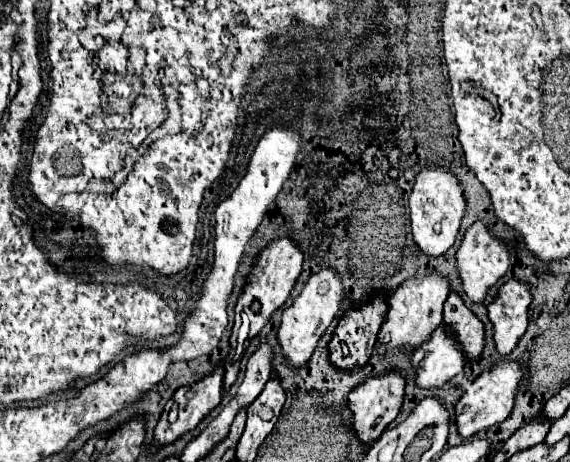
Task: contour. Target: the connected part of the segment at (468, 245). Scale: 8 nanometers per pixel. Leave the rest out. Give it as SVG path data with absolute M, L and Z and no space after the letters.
M477 219L465 233L463 243L457 251L457 269L461 273L463 279L463 291L467 293L467 297L471 297L475 303L485 301L487 289L505 275L507 267L511 265L509 261L509 247L505 245L503 239L495 237L489 229L487 223L483 223L481 219Z

